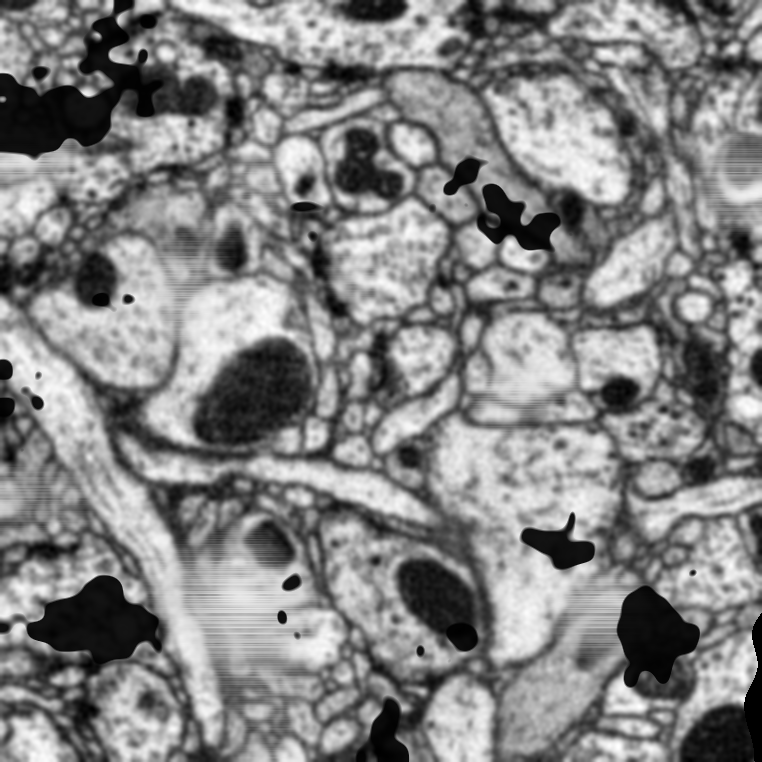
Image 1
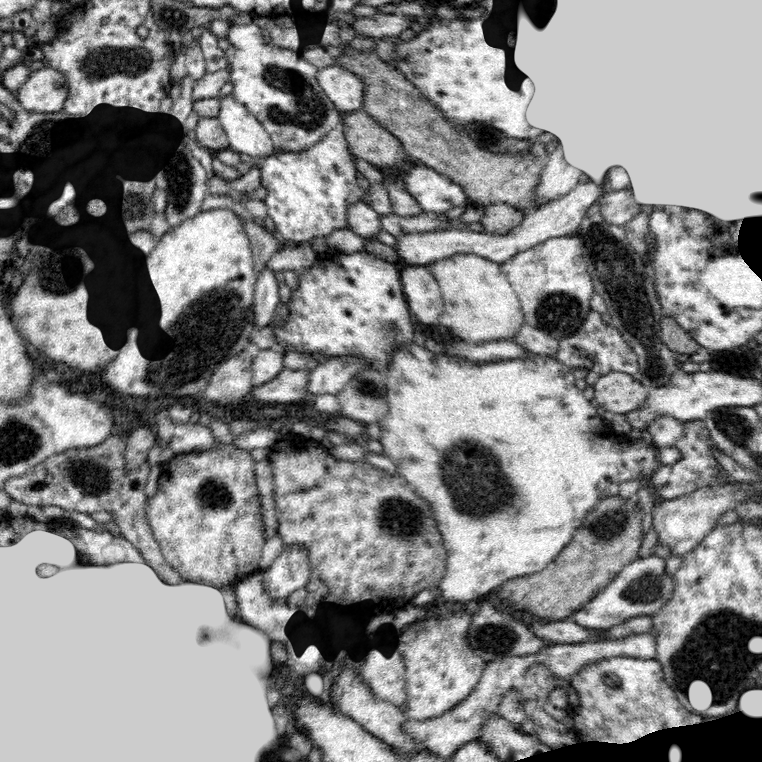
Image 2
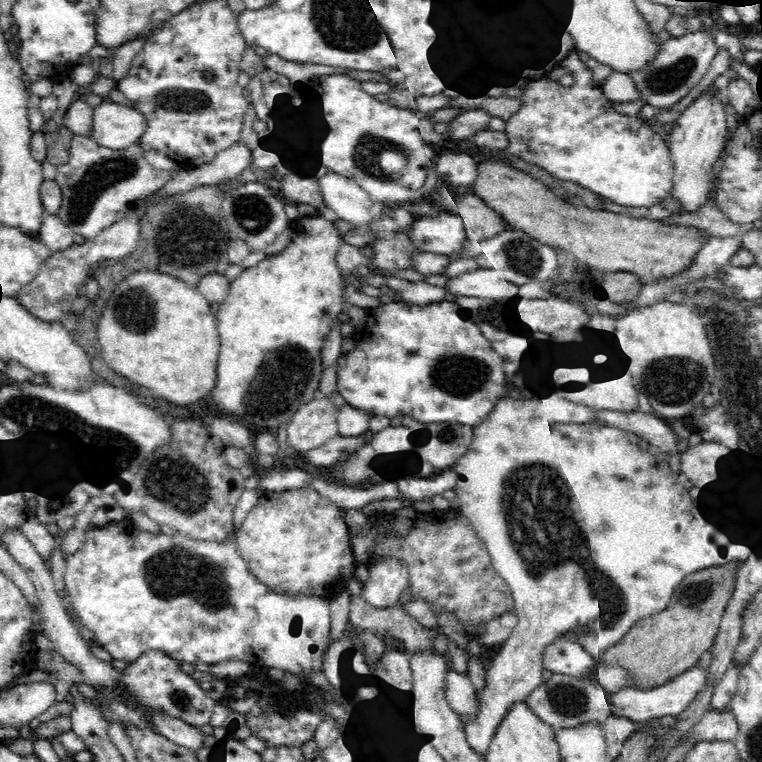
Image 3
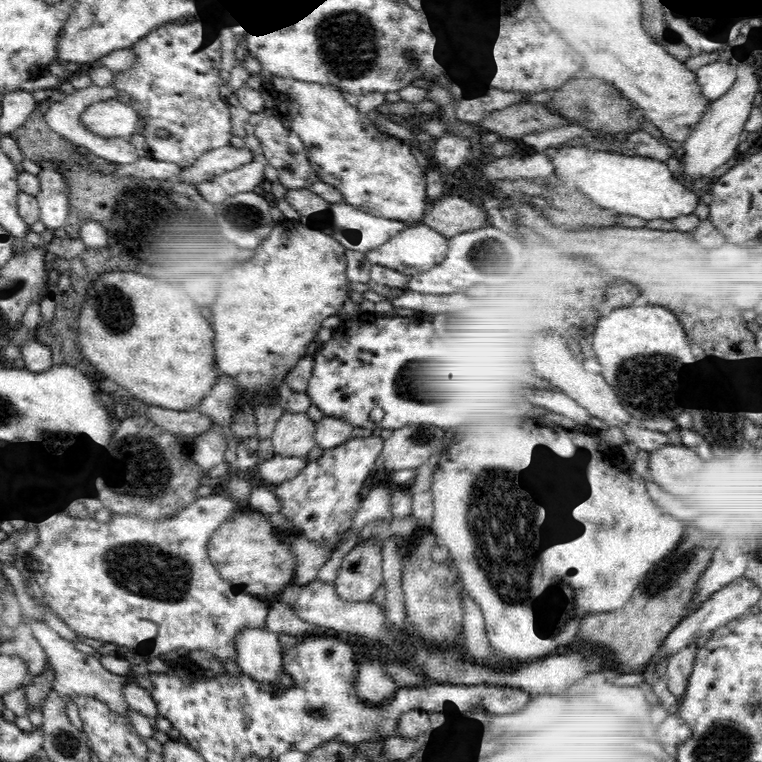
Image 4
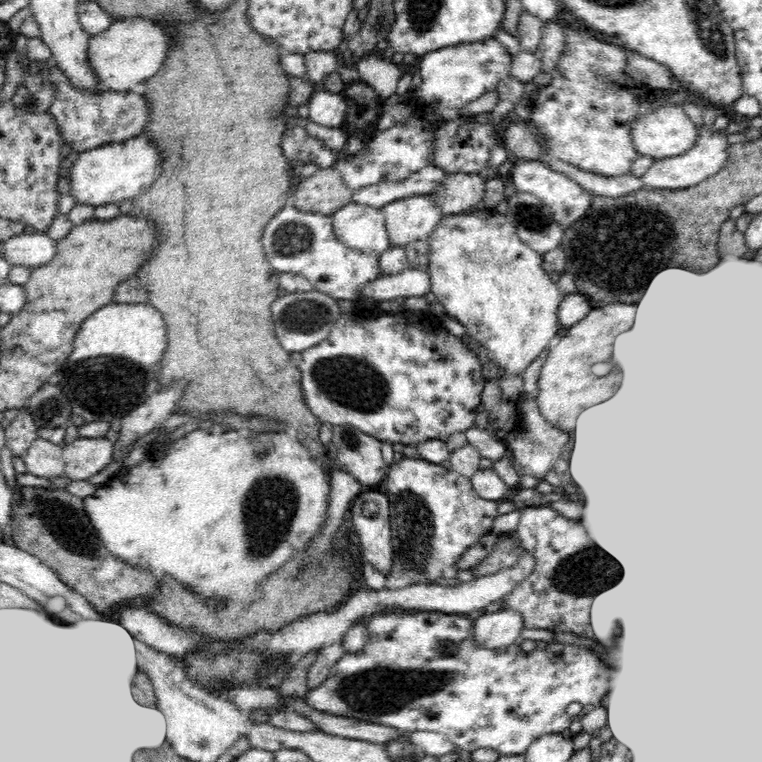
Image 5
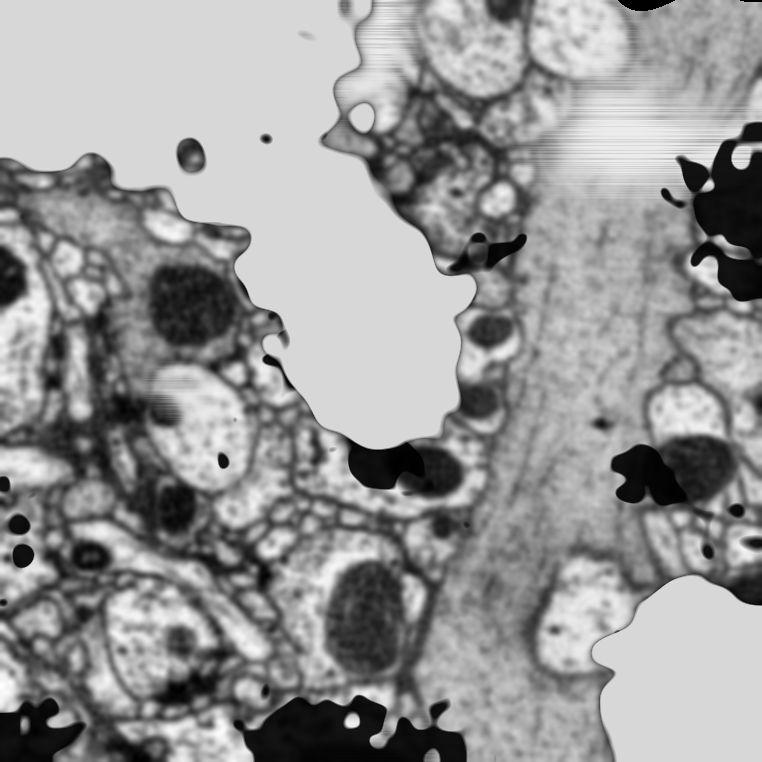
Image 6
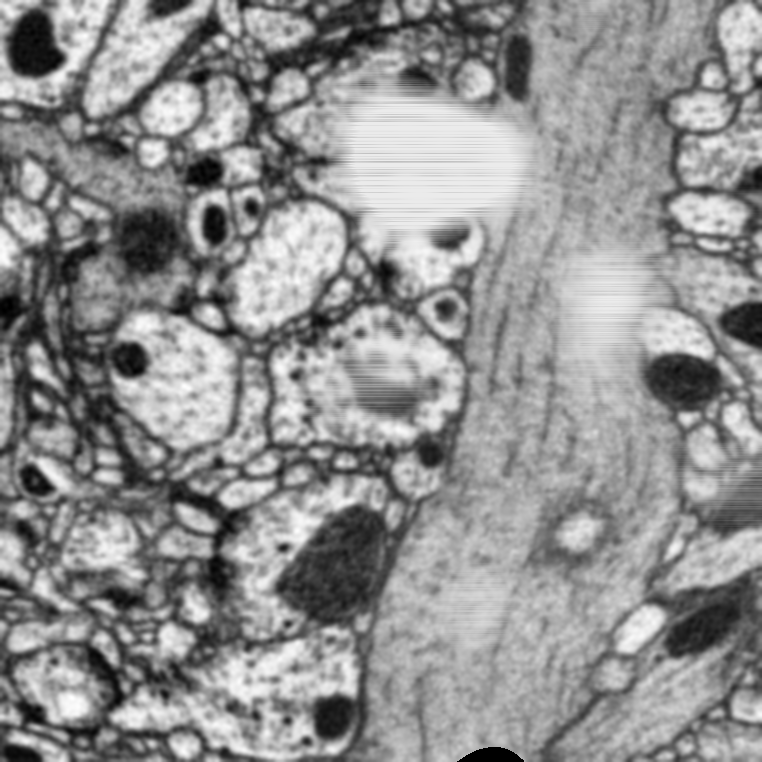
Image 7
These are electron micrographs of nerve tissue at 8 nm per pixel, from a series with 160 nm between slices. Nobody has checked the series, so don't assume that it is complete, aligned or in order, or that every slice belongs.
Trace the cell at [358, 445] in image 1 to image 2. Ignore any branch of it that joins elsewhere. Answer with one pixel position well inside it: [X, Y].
[289, 385]

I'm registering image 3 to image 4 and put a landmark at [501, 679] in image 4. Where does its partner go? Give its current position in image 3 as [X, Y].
[536, 641]

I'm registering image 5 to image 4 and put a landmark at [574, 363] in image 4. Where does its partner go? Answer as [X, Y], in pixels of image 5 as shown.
[192, 359]

